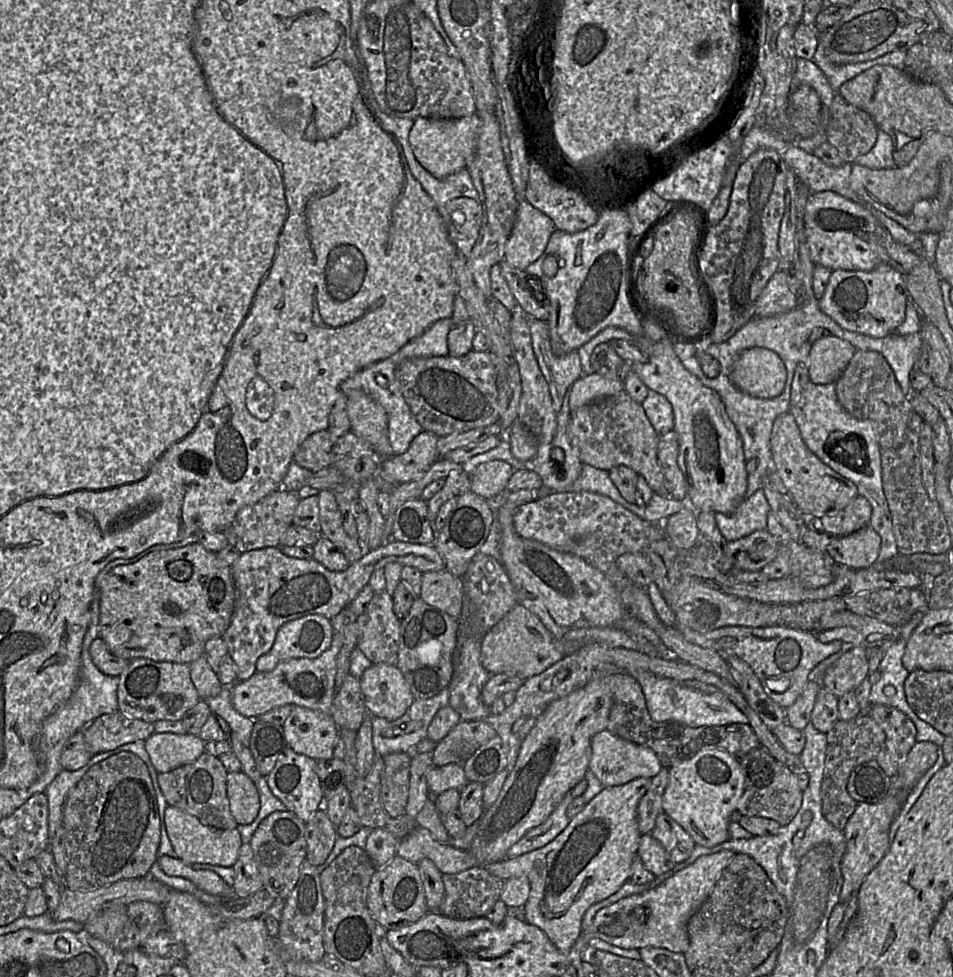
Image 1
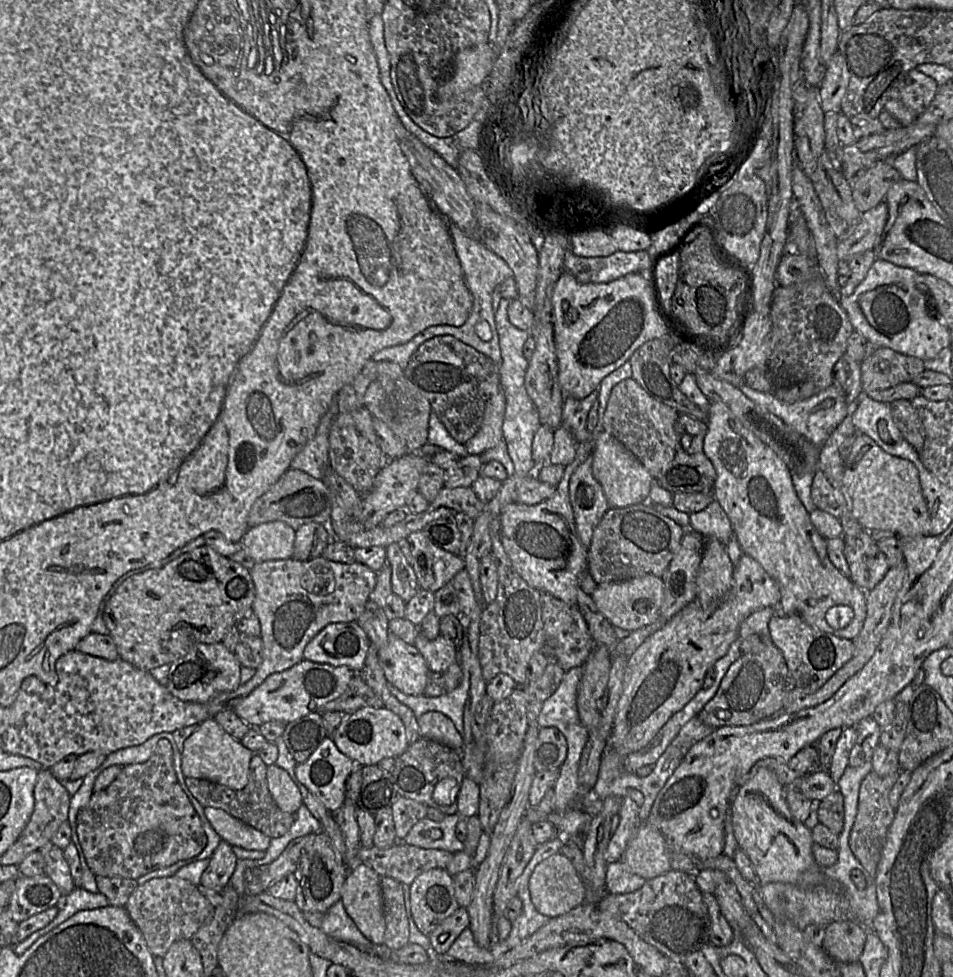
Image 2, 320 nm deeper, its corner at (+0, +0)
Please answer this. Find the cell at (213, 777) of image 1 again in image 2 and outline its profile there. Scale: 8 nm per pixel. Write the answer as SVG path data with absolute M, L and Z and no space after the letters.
M254 754L250 760L248 783L240 790L234 790L207 779L192 777L186 777L185 785L203 807L219 808L269 838L279 838L285 835L293 825L295 813L283 812L274 802L268 789L267 768L268 765L257 754Z

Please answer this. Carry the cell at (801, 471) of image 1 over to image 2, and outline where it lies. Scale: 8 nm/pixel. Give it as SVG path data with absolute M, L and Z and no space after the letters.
M861 433L846 439L839 452L843 461L842 493L852 516L866 530L889 530L899 537L930 535L932 519L912 462L886 453Z

